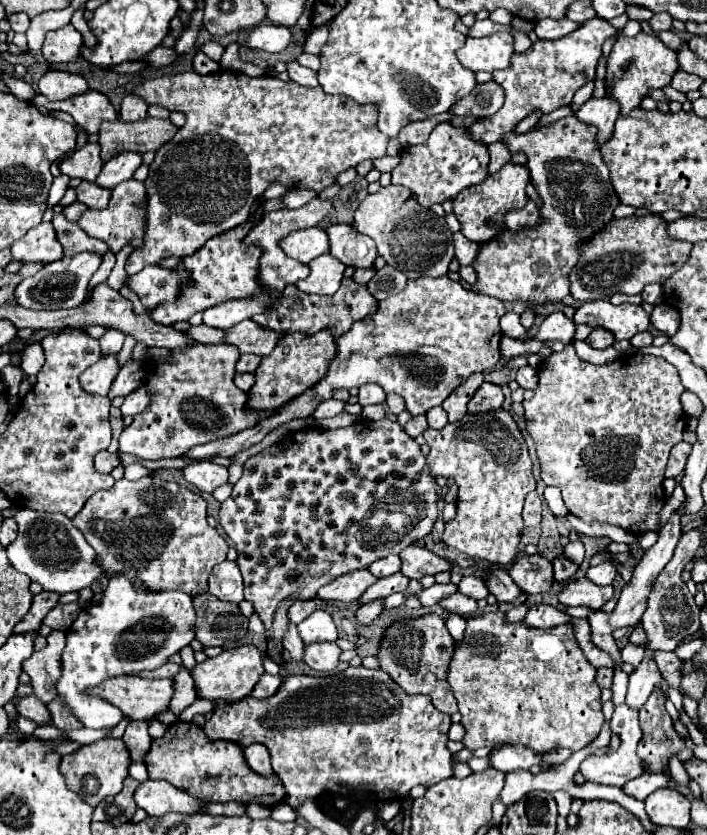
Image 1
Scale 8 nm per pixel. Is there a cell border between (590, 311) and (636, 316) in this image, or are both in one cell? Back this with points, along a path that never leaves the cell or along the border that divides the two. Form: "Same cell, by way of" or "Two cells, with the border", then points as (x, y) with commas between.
Same cell, by way of (613, 311)

